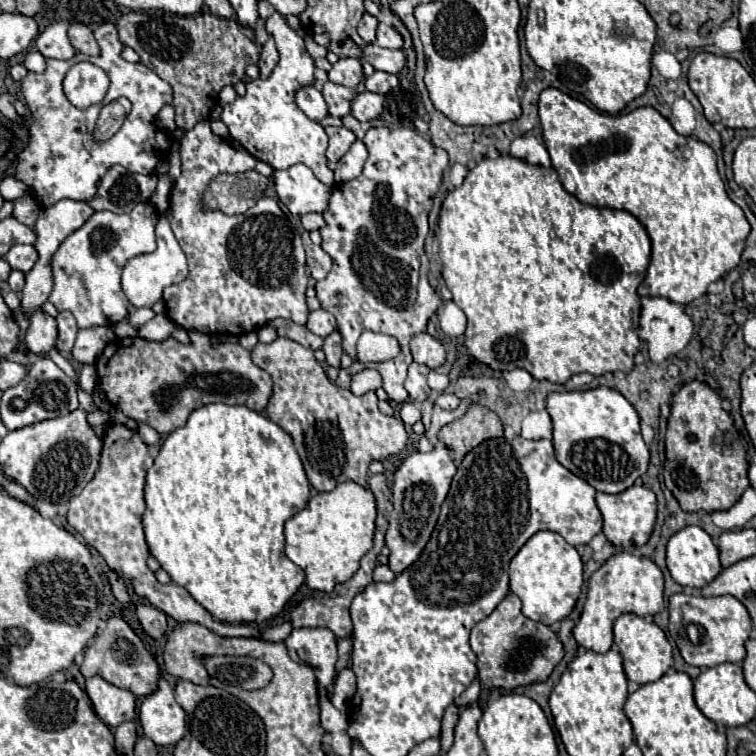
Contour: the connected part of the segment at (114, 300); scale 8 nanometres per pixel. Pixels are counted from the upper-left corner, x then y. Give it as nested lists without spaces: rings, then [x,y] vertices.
[[[140,203],[132,213],[94,213],[74,235],[68,235],[52,257],[54,289],[48,297],[58,311],[70,311],[80,329],[94,325],[116,325],[128,317],[128,299],[120,287],[120,273],[128,259],[156,249],[154,227],[158,211],[150,203]]]

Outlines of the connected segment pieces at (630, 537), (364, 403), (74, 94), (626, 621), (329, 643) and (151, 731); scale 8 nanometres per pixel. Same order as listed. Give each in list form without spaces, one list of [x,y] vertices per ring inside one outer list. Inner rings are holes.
[[[634,485],[618,495],[608,495],[608,493],[598,493],[596,495],[596,505],[602,513],[604,519],[604,527],[602,533],[606,535],[606,539],[620,549],[632,549],[632,547],[642,547],[646,545],[654,521],[656,521],[656,497],[650,489],[646,489],[644,485]]]
[[[278,337],[270,345],[258,343],[250,353],[252,361],[268,371],[274,381],[274,393],[266,413],[292,437],[310,485],[316,491],[332,491],[344,481],[366,487],[368,465],[404,449],[408,439],[404,423],[378,411],[376,393],[356,397],[350,389],[334,385],[314,359],[312,349],[292,339]]]
[[[88,61],[76,63],[66,73],[66,79],[64,79],[64,95],[70,99],[70,103],[82,109],[100,103],[108,87],[110,87],[110,79],[106,71],[102,71],[100,67]]]
[[[622,615],[614,623],[614,643],[624,659],[626,677],[638,685],[658,681],[672,667],[672,645],[666,639],[664,631],[650,619],[638,615]]]
[[[296,629],[286,639],[290,657],[298,663],[308,663],[316,673],[318,689],[334,683],[336,671],[336,637],[330,629]]]
[[[164,677],[158,689],[142,701],[138,719],[144,735],[156,745],[174,745],[186,735],[186,711],[176,703],[174,689]]]

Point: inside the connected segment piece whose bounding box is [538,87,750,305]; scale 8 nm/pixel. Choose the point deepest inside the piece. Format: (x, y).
(635, 161)

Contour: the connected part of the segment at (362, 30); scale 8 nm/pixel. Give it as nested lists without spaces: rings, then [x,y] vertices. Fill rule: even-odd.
[[[364,13],[362,21],[360,21],[360,25],[358,25],[358,35],[360,35],[368,45],[376,41],[376,33],[374,33],[374,31],[376,31],[376,25],[378,25],[376,17]]]

